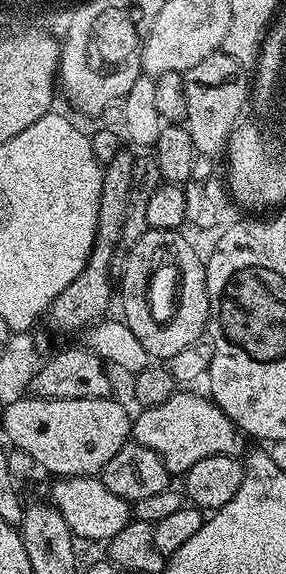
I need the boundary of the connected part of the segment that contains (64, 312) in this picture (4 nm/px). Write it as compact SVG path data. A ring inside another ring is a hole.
M120 150L115 158L103 168L103 181L101 182L101 202L97 206L97 230L93 250L89 254L87 264L57 294L57 298L49 309L51 324L63 332L86 330L92 324L104 319L108 315L107 307L113 304L113 272L111 276L111 263L115 260L115 248L120 247L121 222L125 220L125 209L129 198L129 186L133 183L133 166L135 156L127 150Z

